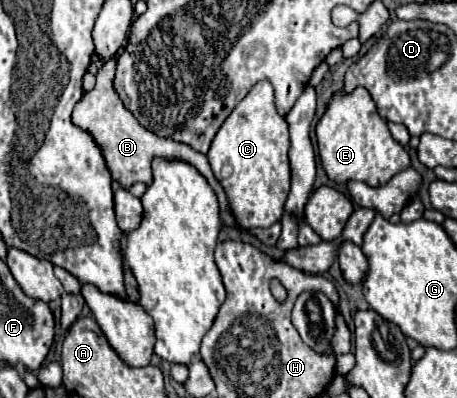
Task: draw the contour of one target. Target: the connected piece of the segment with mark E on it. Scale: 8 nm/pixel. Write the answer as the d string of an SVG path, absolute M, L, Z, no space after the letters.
M355 87L349 93L333 93L323 117L315 127L315 133L321 165L329 179L335 183L347 183L355 179L371 187L381 187L395 173L409 167L409 155L401 147L401 143L391 137L387 123L381 119L369 91L365 91L363 87Z

